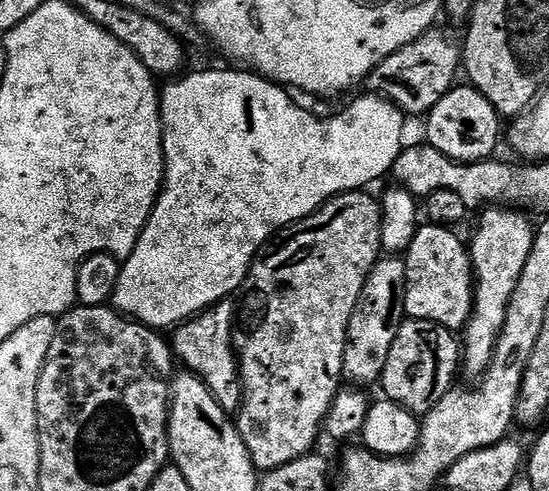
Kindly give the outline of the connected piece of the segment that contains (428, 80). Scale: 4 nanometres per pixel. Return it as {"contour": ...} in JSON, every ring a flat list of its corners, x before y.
{"contour":[[426,30,415,37,409,44,385,56,367,76,368,91,372,95,388,100,402,113,417,116,427,114,454,87,453,80,459,76,459,52,441,32]]}

